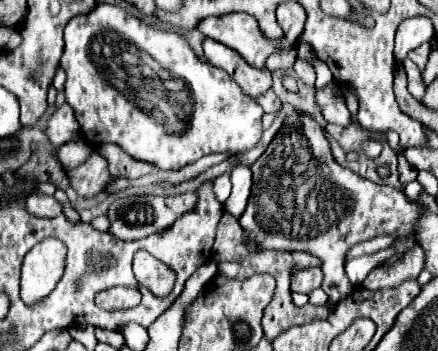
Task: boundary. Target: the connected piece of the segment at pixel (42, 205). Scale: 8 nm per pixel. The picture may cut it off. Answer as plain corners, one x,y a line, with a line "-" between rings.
33,192
29,196
29,212
43,218
54,218
62,214
62,205
54,196

